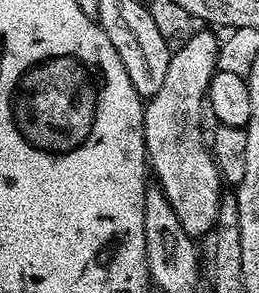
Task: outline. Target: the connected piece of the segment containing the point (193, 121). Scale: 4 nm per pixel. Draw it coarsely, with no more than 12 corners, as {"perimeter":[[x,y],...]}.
{"perimeter":[[219,38],[173,50],[144,105],[148,169],[180,227],[215,228],[224,183],[200,107]]}

